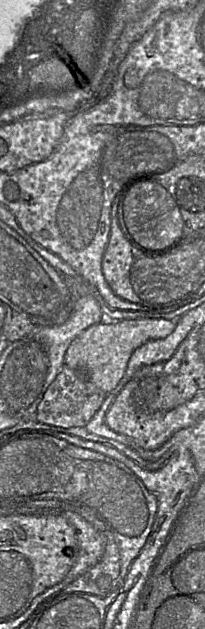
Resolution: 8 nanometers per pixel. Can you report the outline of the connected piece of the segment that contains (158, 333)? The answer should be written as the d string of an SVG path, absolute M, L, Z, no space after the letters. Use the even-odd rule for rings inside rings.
M137 318L118 323L98 323L85 329L69 345L64 364L71 369L87 373L90 381L105 394L112 391L123 377L128 360L134 350L148 341L170 335L177 320L164 318Z

